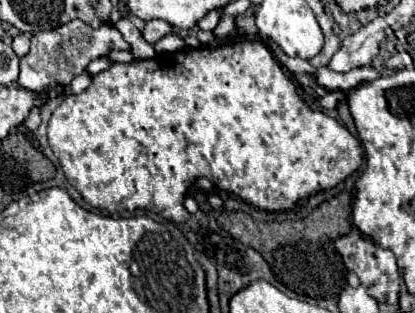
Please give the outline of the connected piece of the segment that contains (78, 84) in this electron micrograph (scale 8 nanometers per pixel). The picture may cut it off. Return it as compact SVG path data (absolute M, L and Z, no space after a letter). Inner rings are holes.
M83 72L81 76L77 76L77 78L67 86L67 94L79 94L79 92L83 92L89 84L91 84L91 76L89 76L87 72Z

